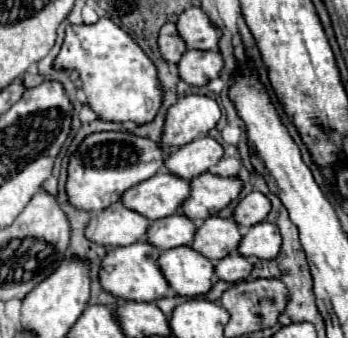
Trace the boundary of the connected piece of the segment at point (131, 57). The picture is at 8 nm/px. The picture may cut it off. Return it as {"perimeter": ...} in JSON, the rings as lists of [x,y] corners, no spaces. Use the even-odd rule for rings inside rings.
{"perimeter":[[[99,18],[95,24],[69,24],[53,68],[79,72],[81,88],[87,96],[87,106],[101,120],[133,120],[137,124],[145,124],[155,118],[161,106],[161,90],[153,62],[125,30],[121,30],[109,18]]]}

